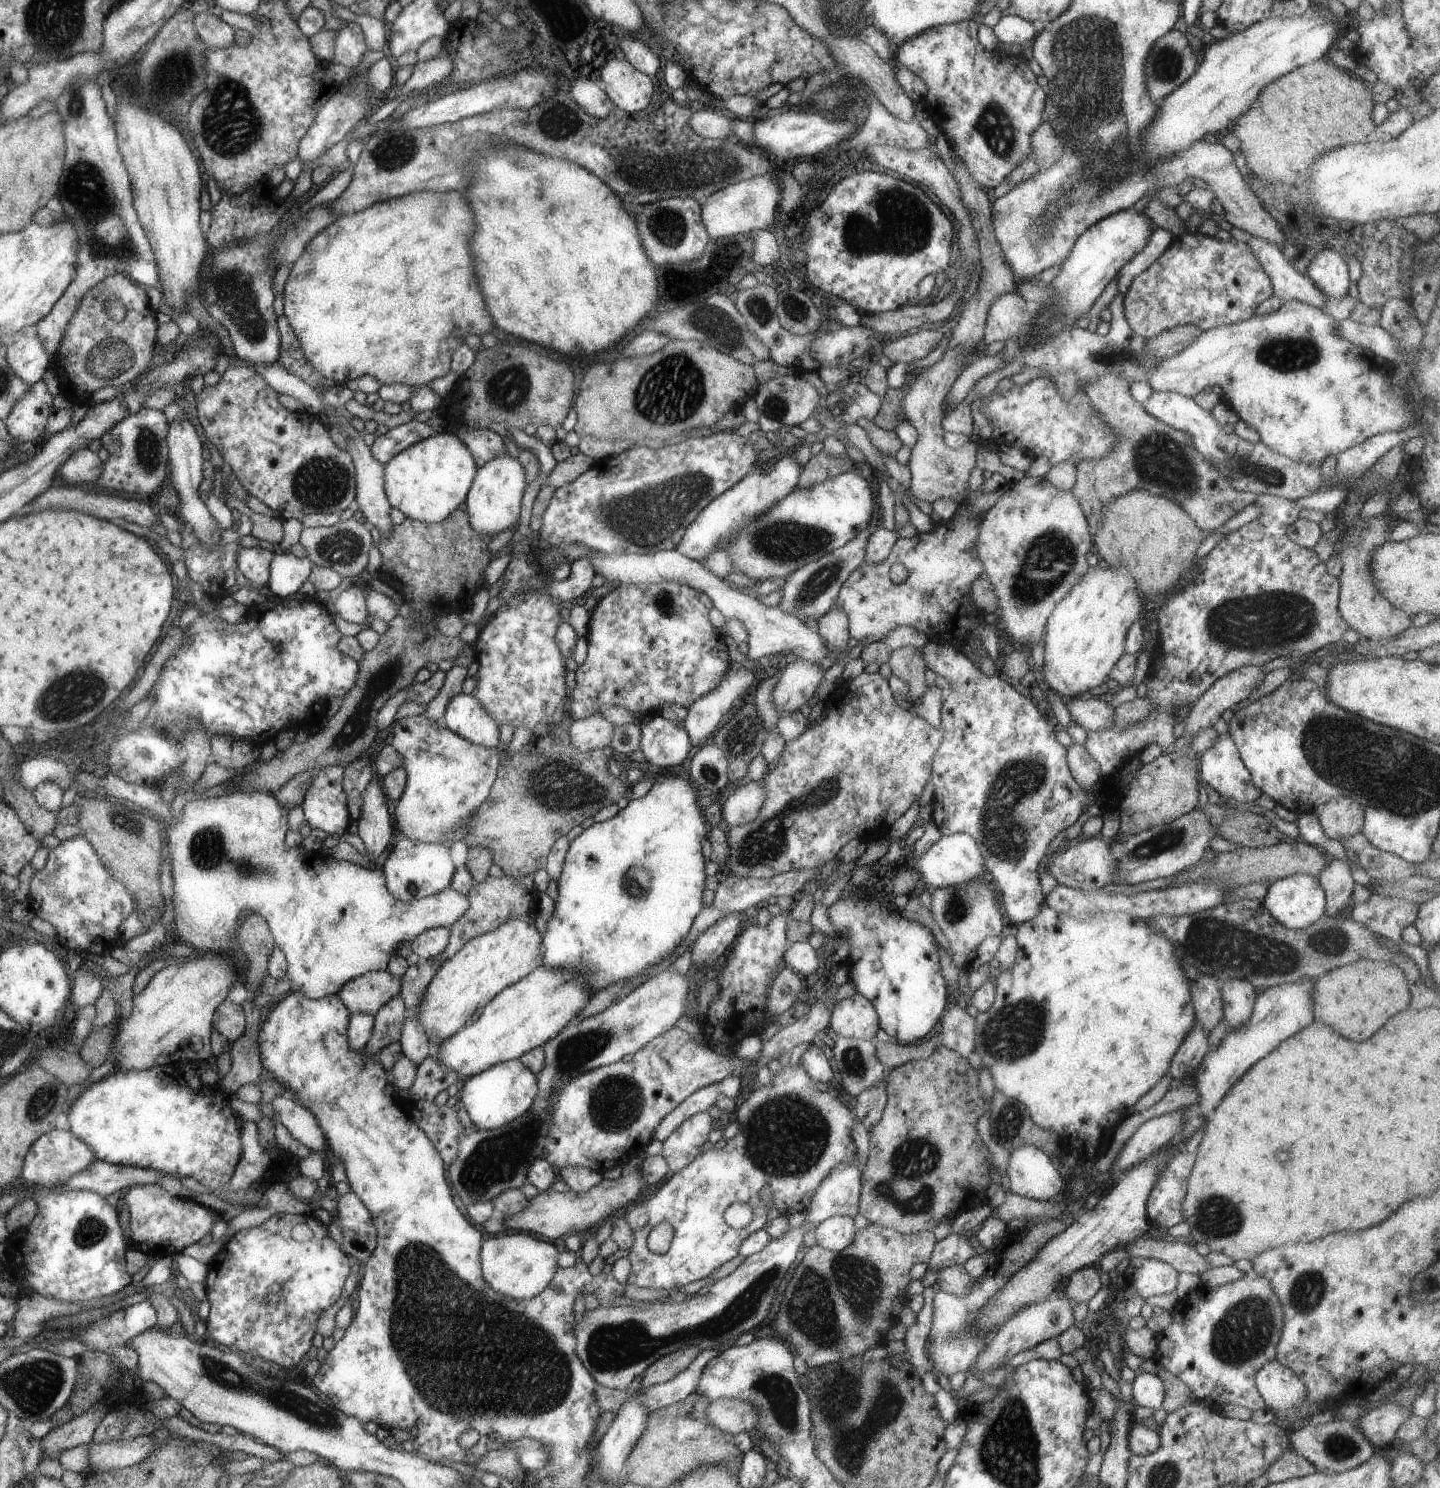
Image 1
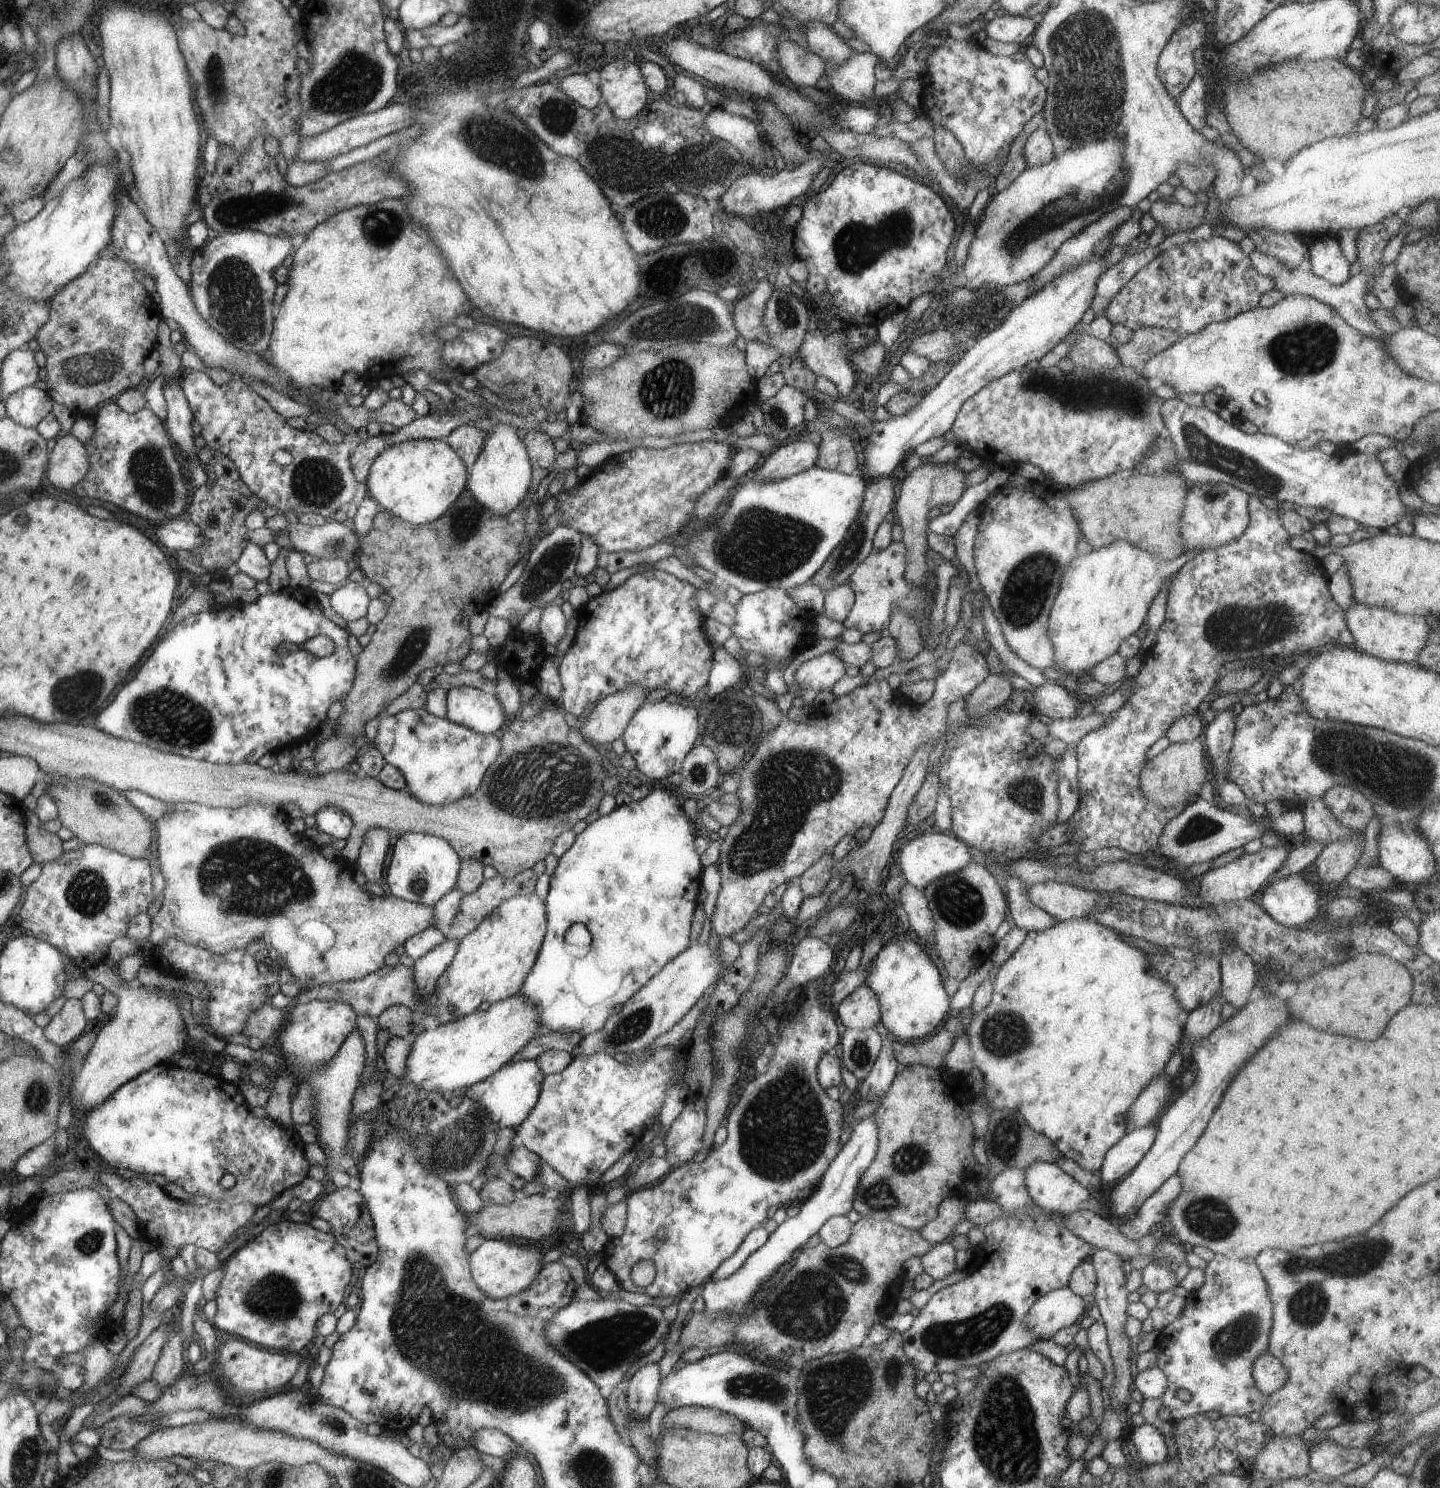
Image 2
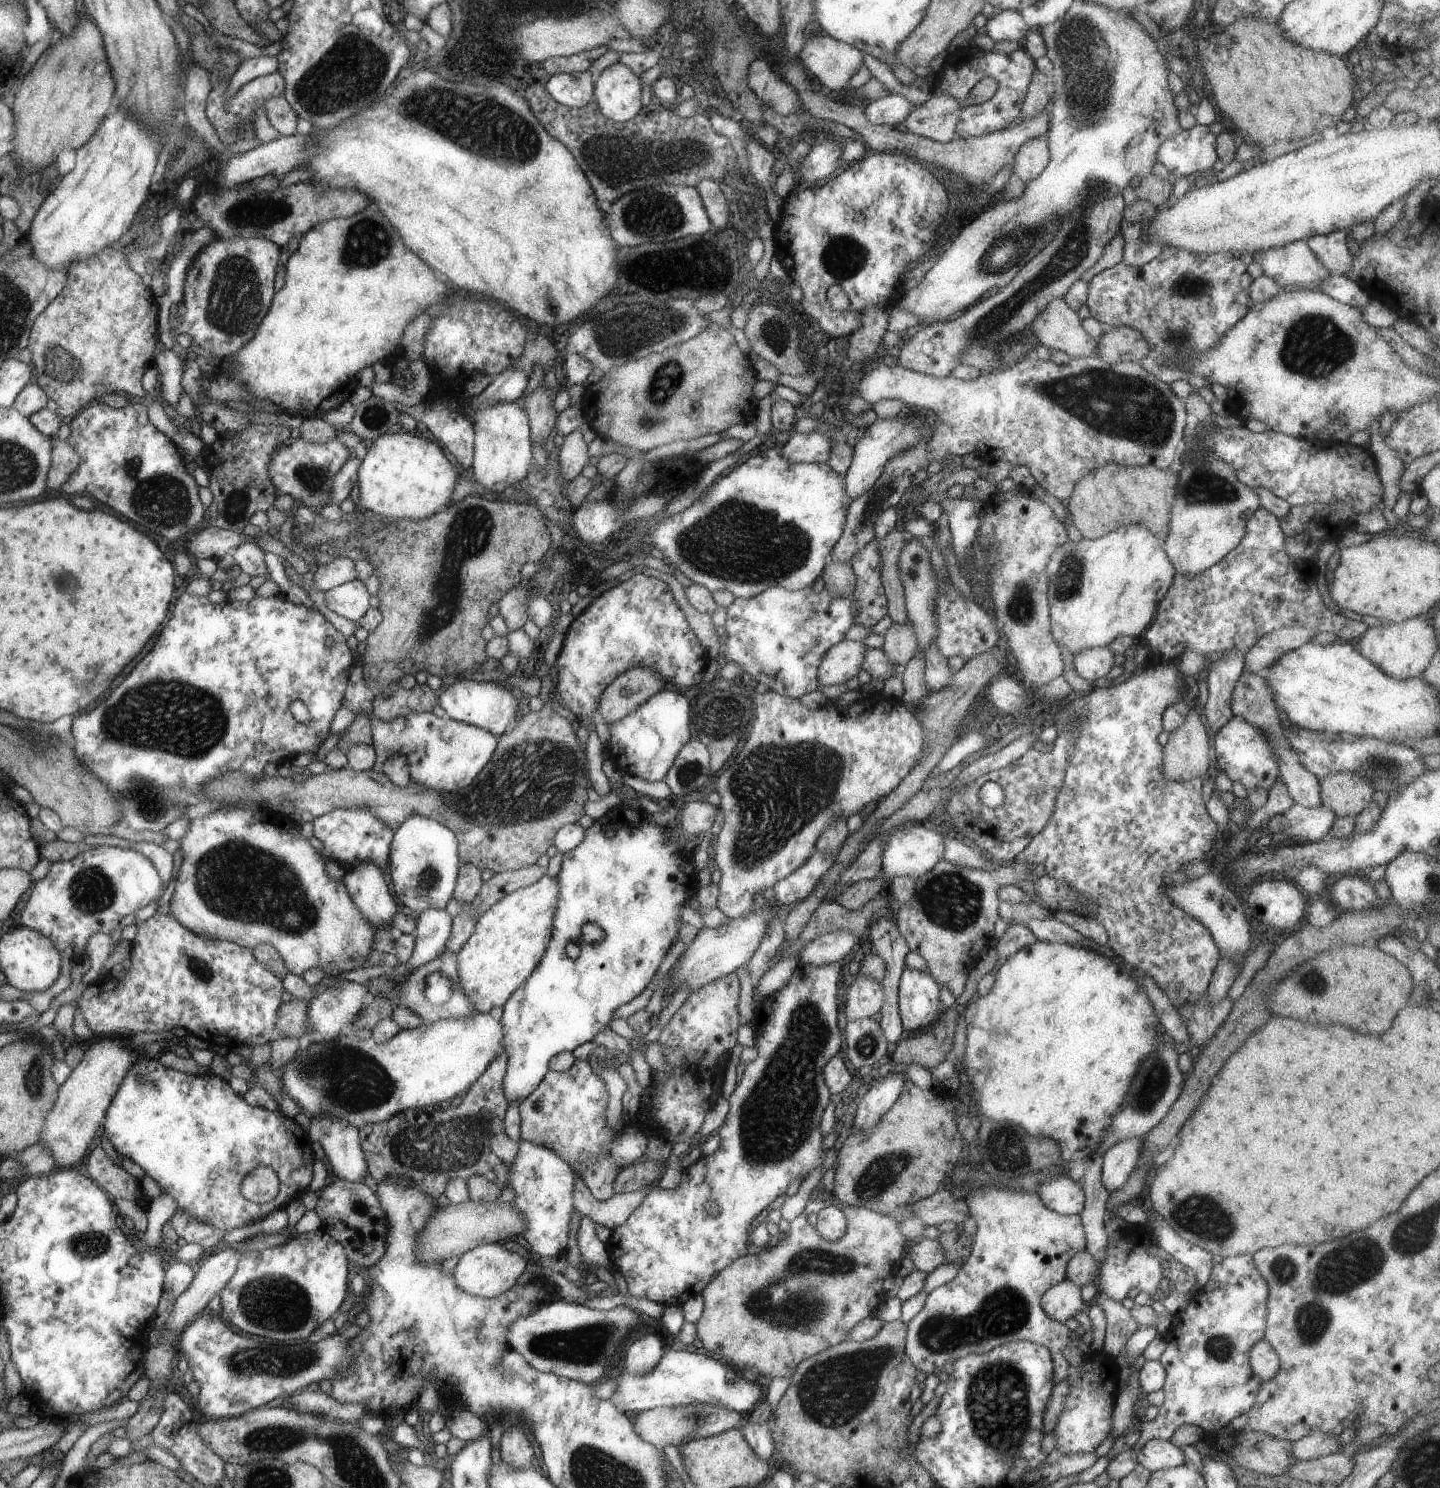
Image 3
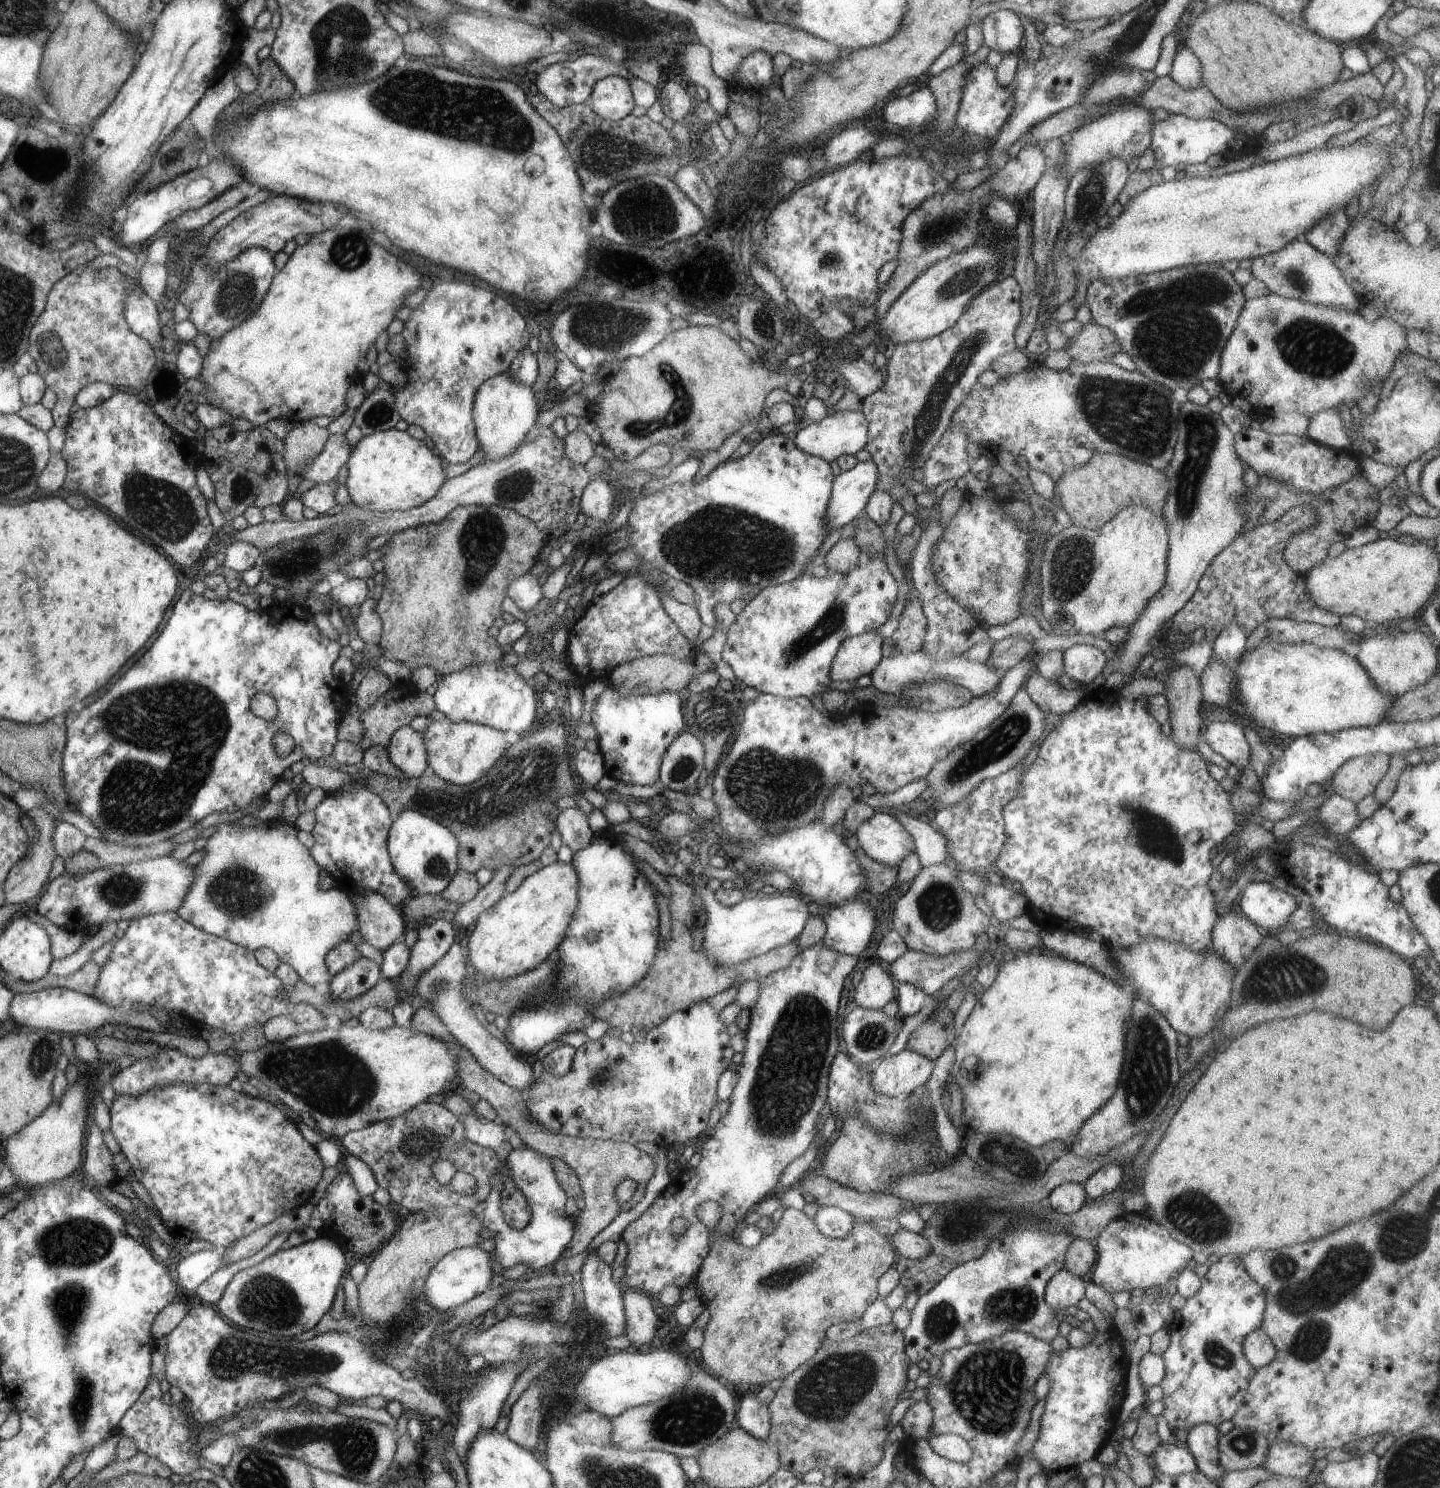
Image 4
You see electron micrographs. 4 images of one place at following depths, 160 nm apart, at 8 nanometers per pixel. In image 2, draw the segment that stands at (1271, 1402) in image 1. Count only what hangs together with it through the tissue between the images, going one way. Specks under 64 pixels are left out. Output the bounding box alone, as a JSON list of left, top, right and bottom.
[1253,1352,1288,1395]

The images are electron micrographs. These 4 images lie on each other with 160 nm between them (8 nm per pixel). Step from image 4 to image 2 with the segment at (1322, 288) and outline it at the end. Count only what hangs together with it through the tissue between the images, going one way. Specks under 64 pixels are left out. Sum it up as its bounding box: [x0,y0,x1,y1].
[1247,228,1309,270]

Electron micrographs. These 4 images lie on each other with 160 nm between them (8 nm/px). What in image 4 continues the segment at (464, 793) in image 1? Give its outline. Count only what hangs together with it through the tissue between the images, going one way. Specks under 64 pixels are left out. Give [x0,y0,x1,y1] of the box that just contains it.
[421,719,519,785]

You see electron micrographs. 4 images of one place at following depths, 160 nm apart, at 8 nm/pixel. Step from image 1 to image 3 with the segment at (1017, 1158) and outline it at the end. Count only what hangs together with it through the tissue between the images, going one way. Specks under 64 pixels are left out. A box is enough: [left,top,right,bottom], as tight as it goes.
[1038,1176,1086,1215]

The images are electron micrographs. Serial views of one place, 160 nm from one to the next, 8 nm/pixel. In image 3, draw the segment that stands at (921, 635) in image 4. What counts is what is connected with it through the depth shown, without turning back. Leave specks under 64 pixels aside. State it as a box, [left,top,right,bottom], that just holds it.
[882,621,919,666]

